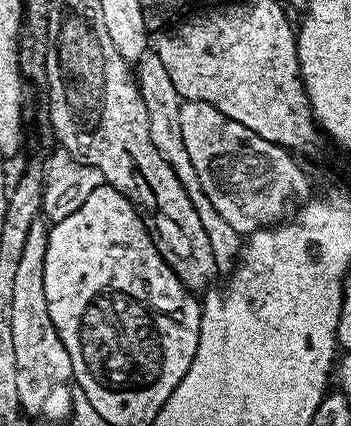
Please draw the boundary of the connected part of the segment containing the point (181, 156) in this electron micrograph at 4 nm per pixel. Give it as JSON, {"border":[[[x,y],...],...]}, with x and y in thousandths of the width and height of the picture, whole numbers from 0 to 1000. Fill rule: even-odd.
{"border":[[[419,117],[416,127],[396,134],[387,150],[387,192],[399,228],[410,237],[410,256],[422,256],[422,303],[433,312],[433,340],[444,340],[467,378],[490,387],[501,415],[513,415],[513,434],[524,434],[558,500],[570,505],[581,547],[593,547],[593,568],[604,575],[613,629],[664,629],[695,577],[692,563],[678,542],[661,538],[661,528],[650,528],[650,519],[638,519],[627,500],[615,500],[604,472],[593,472],[570,434],[570,415],[558,406],[558,394],[547,390],[547,376],[536,369],[536,350],[524,350],[524,312],[513,312],[513,256],[521,235],[507,221],[501,200],[490,200],[490,181],[479,181],[479,162],[467,162],[467,143],[456,143],[447,117]]]}

